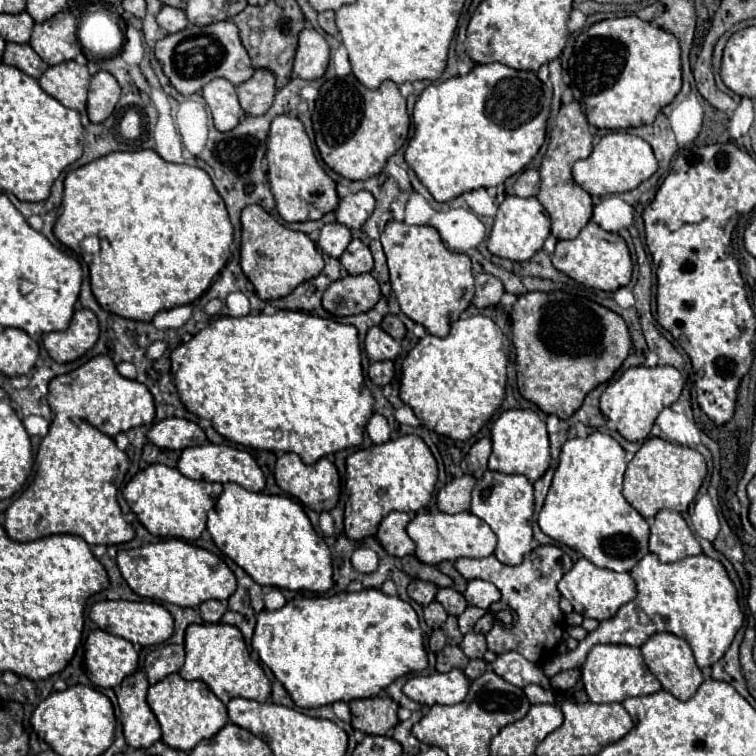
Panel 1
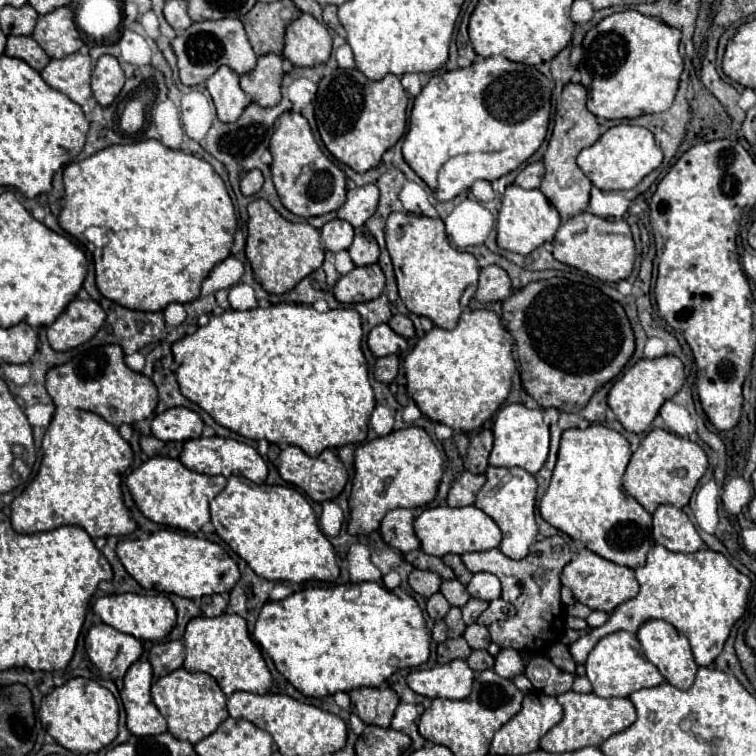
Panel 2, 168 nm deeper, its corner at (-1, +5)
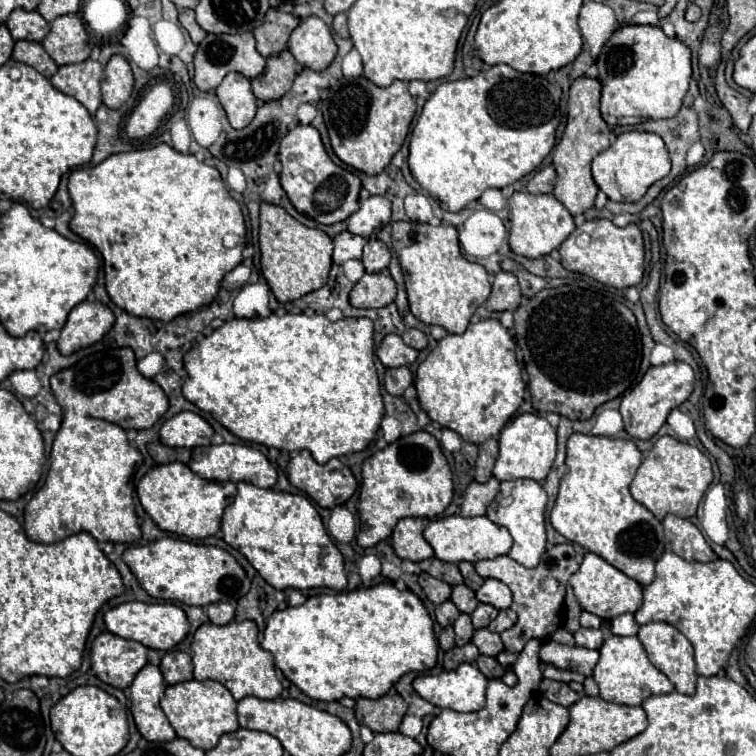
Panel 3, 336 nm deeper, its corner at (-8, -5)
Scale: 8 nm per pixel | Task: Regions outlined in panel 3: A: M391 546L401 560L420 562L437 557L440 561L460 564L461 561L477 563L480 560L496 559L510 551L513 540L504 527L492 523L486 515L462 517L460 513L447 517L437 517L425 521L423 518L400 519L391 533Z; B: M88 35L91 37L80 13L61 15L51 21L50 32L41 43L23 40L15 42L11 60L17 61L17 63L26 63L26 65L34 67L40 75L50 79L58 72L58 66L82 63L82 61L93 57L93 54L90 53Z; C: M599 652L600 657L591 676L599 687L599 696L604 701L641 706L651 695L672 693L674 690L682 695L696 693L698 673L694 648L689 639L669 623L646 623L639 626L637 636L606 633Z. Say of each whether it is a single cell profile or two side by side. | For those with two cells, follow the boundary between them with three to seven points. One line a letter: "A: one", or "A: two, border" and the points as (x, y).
A: two, border (426, 521), (422, 535), (430, 545), (434, 555)
B: two, border (41, 43), (45, 52), (58, 65)
C: two, border (637, 635), (647, 658), (673, 684), (675, 689)

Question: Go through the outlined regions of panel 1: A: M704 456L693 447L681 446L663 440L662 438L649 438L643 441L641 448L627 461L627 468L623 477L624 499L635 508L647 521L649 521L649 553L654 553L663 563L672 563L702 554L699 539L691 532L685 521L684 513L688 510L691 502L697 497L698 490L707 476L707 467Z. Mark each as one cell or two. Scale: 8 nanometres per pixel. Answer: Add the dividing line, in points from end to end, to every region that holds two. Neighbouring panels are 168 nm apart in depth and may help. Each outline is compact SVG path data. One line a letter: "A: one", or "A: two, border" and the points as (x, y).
A: two, border (683, 514), (665, 508), (661, 509), (650, 522)

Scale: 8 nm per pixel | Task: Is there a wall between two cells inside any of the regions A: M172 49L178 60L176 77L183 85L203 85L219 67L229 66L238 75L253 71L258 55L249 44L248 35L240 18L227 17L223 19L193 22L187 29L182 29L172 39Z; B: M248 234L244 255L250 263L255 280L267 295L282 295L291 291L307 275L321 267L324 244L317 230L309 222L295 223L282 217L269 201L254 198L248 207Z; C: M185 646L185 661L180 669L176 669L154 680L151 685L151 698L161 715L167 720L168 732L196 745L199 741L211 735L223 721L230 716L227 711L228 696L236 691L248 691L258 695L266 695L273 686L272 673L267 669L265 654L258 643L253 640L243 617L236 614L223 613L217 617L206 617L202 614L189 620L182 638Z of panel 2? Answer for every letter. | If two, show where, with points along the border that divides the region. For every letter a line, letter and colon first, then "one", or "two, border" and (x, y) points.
A: one
B: one
C: two, border (182, 668), (206, 672), (227, 696)

